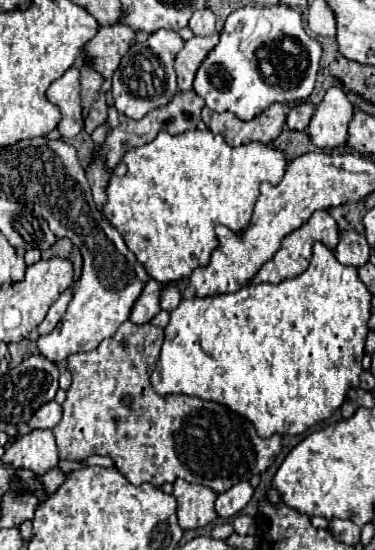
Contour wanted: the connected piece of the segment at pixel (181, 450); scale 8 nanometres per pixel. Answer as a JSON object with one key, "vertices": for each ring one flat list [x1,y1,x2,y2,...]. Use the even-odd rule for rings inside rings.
{"vertices":[[126,320,114,336,106,338,100,342,100,346,92,352,86,352,86,354,74,354,68,358,68,370,72,374,72,384,66,392,66,402,62,404,62,410,64,410,64,416,60,420,60,424,52,430,54,436,56,436,56,444,58,444,58,456,62,460,86,460,88,456,92,454,98,454,98,456,110,456,118,468,118,472,134,486,140,486,142,482,150,482,152,486,162,486,164,482,170,482,174,484,176,478,184,478,186,482,194,482,194,484,202,484,202,486,208,486,212,488,216,494,222,494,226,490,230,490,230,486,242,482,242,480,250,480,252,476,256,474,262,474,270,468,270,464,274,462,276,454,282,450,282,436,280,434,274,434,270,438,260,438,254,424,250,420,246,420,244,416,232,412,230,408,218,404,218,402,212,402,212,400,202,400,202,398,190,398,190,396,184,396,184,394,168,394,168,396,160,396,154,392,152,384,150,384,150,374,154,372,154,366,158,362,158,356,160,356,160,348,162,348,162,342,164,342,164,330,154,326,154,324,144,324,144,326,136,326,132,324,130,320]]}

